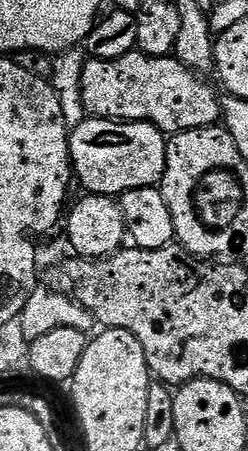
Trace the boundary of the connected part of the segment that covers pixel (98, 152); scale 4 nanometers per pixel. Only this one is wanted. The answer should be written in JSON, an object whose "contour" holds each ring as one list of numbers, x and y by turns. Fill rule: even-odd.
{"contour":[[88,117,69,134,68,148,72,154,72,169,75,178,85,187,83,189,85,192,94,195,119,197,130,189,155,187,163,180,168,160,168,139,165,132,156,128,153,123]]}

